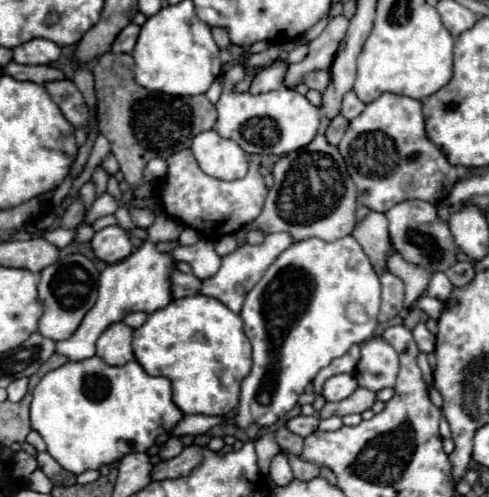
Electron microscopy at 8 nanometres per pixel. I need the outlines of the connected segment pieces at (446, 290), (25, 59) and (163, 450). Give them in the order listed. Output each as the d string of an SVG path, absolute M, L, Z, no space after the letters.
M436 273L436 275L432 275L426 293L428 293L428 297L440 299L440 301L448 301L448 297L452 293L452 283L444 273Z
M32 39L14 49L14 61L20 65L50 65L60 57L60 47L48 39Z
M172 435L172 437L160 447L160 457L162 457L162 459L172 459L172 457L176 457L182 449L184 449L182 439L176 437L176 435Z

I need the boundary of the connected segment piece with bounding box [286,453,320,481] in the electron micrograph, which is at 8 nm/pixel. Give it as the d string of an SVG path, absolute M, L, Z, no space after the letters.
M286 453L286 457L290 461L290 467L292 467L296 479L308 481L308 479L314 479L316 475L320 475L320 469L314 463L308 463L308 461L300 459L298 455L290 455L290 453Z

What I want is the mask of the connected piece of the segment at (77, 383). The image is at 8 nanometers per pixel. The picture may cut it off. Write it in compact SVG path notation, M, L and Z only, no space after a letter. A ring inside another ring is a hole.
M100 357L68 361L66 365L46 373L32 391L30 403L32 429L40 433L48 445L48 453L74 475L116 463L128 453L148 451L154 439L160 433L170 433L182 421L182 417L184 413L172 401L170 379L148 375L136 361L128 361L122 367L110 367Z

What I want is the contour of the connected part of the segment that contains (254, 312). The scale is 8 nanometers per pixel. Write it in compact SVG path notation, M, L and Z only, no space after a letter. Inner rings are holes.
M304 239L288 247L264 273L264 277L246 295L240 317L244 319L244 331L252 343L252 371L240 383L240 403L236 407L234 423L240 429L258 425L260 429L270 427L280 417L284 417L300 399L306 385L316 377L316 373L326 367L334 357L342 357L352 345L372 339L378 323L380 307L380 279L374 273L368 257L356 239ZM358 303L368 313L366 323L352 323L346 317L346 305Z

